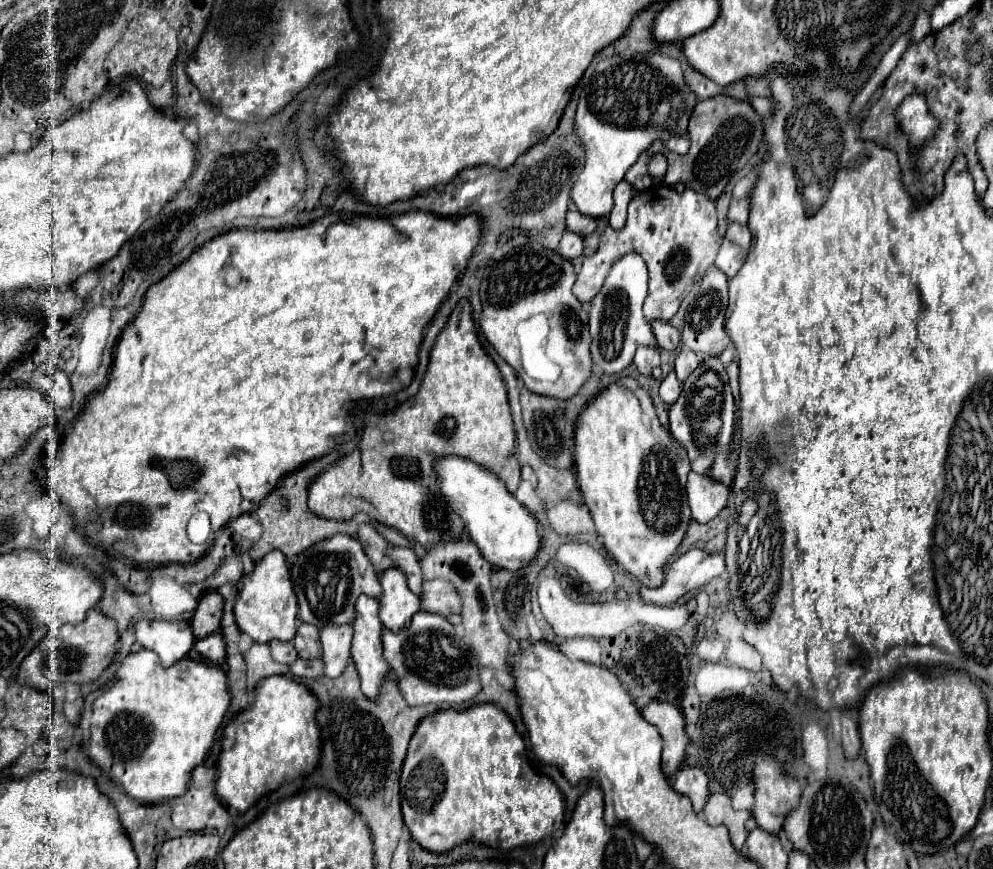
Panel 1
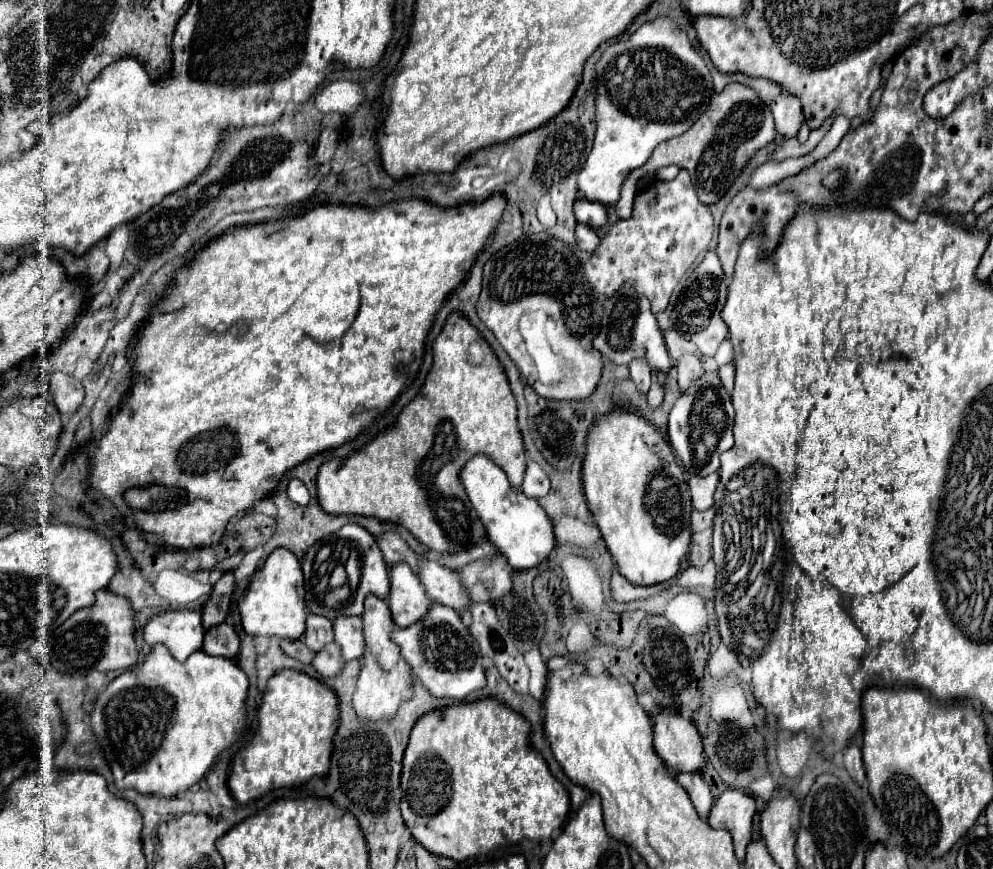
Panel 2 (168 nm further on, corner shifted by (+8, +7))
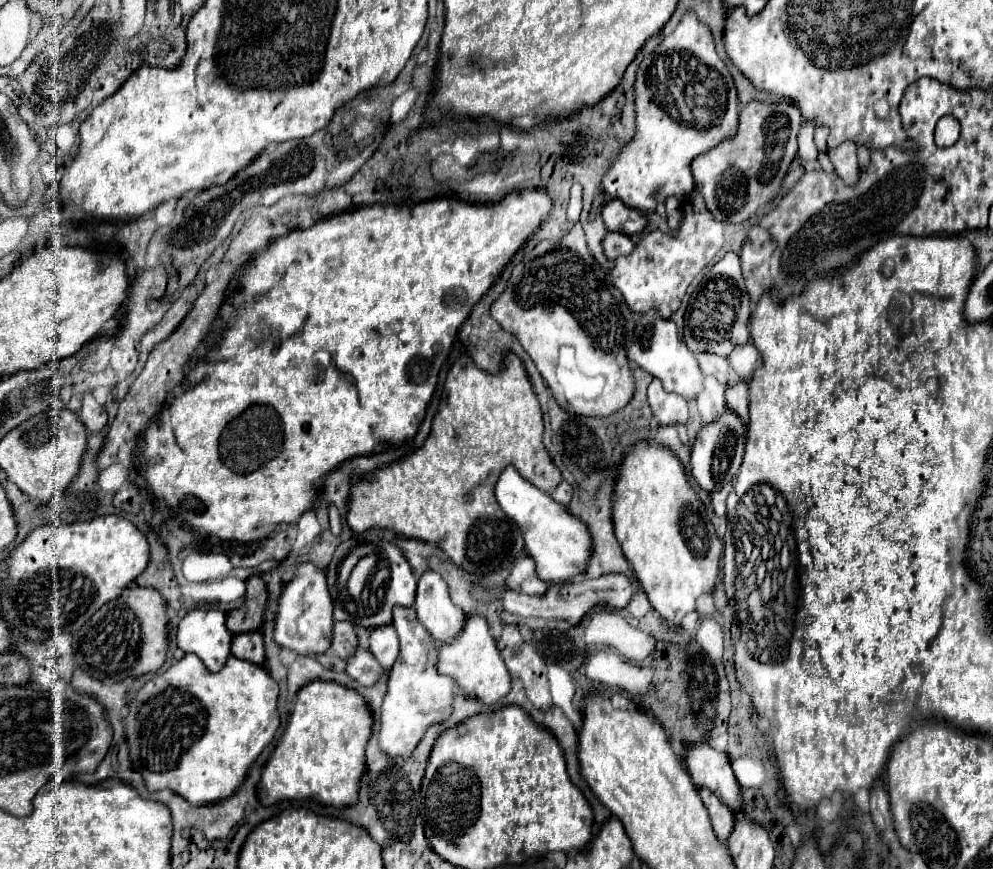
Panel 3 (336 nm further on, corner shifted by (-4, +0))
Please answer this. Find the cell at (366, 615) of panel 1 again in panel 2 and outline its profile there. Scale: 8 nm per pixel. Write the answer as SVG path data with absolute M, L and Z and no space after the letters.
M368 596L364 602L364 656L362 670L358 674L354 692L354 710L360 718L392 718L402 700L412 696L412 672L400 656L400 648L390 640L390 632L396 628L388 614L388 604L376 596Z

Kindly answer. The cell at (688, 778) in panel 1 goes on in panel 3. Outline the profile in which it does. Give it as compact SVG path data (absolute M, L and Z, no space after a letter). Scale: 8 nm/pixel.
M700 789L700 797L702 797L702 803L704 807L708 809L708 815L710 815L710 821L712 821L712 829L716 833L716 837L726 843L732 829L734 829L734 813L708 789Z

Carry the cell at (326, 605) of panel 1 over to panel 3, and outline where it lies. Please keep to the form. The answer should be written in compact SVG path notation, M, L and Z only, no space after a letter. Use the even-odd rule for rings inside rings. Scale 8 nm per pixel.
M368 535L368 543L360 543L356 539L350 539L350 541L344 541L328 569L326 569L326 579L328 579L328 587L330 587L330 593L332 593L332 603L334 603L334 619L336 621L352 621L354 625L362 625L362 627L380 627L380 625L390 625L392 623L392 609L396 605L402 605L402 607L412 607L414 605L414 599L416 599L416 577L414 577L414 571L410 567L410 563L406 561L406 557L402 555L402 551L388 543L388 541L382 541L378 539L376 535ZM366 555L372 557L374 565L372 565L372 571L370 575L366 577L366 583L362 587L362 597L356 599L354 593L350 591L350 577L352 577L352 571L354 567L360 563L360 559L364 559Z

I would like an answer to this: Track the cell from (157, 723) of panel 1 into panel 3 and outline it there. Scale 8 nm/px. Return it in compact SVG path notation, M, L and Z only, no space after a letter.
M186 655L162 675L150 679L136 693L124 713L124 727L134 769L144 775L146 787L150 791L172 789L174 793L180 793L190 805L206 805L228 799L244 783L248 769L258 759L262 749L272 743L276 729L280 727L278 693L278 683L262 665L230 657L222 671L212 673L204 669L204 663L198 657Z

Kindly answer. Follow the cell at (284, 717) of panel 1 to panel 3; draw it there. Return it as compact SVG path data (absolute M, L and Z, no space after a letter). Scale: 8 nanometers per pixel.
M312 681L296 695L288 727L278 741L258 785L258 799L264 805L274 805L286 799L312 799L322 805L332 807L350 807L358 801L360 779L366 767L366 745L372 735L372 711L364 697L334 681Z

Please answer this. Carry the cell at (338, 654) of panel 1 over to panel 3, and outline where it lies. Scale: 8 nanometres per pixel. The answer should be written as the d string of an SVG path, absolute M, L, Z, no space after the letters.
M392 625L376 627L370 635L370 651L380 661L380 665L384 665L384 669L390 669L400 655L400 641L396 629Z

